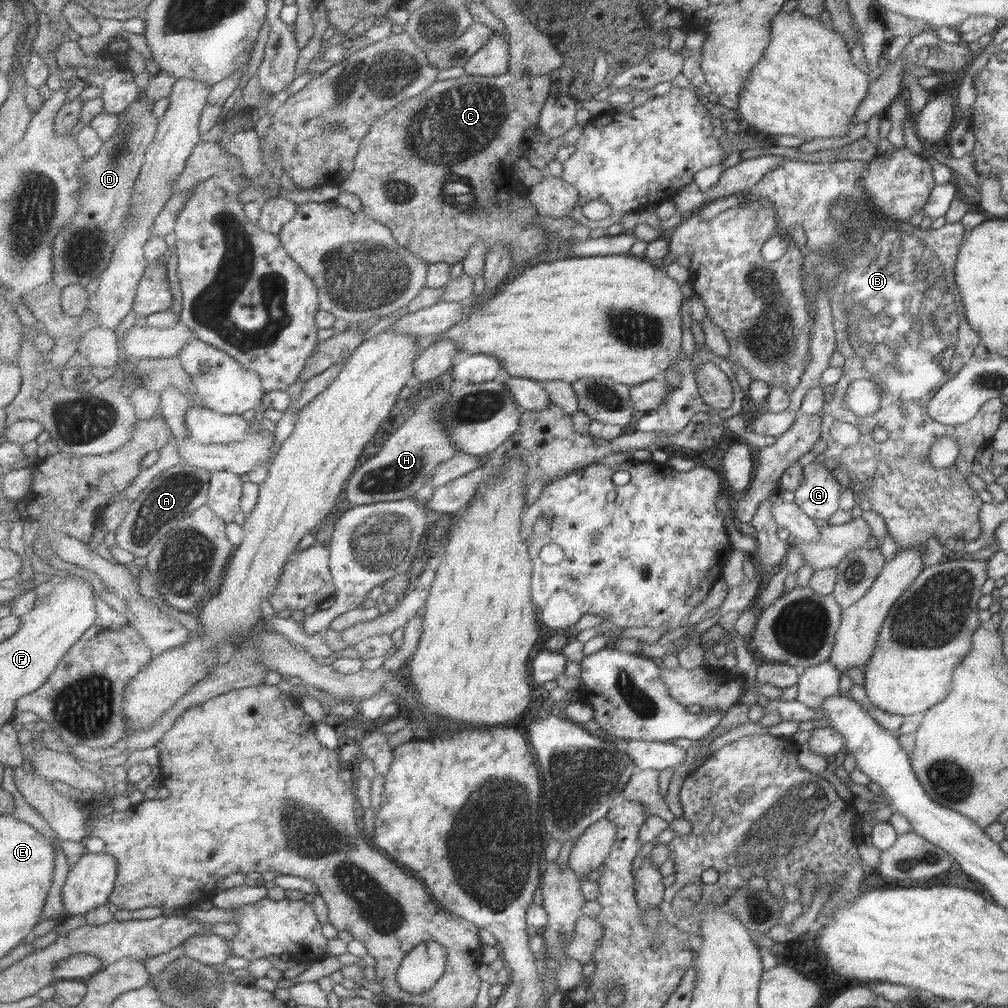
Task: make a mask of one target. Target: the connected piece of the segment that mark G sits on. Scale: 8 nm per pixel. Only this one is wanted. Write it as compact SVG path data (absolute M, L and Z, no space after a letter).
M812 461L802 466L802 482L793 492L793 502L809 518L827 520L839 510L840 490L831 470L821 462Z

